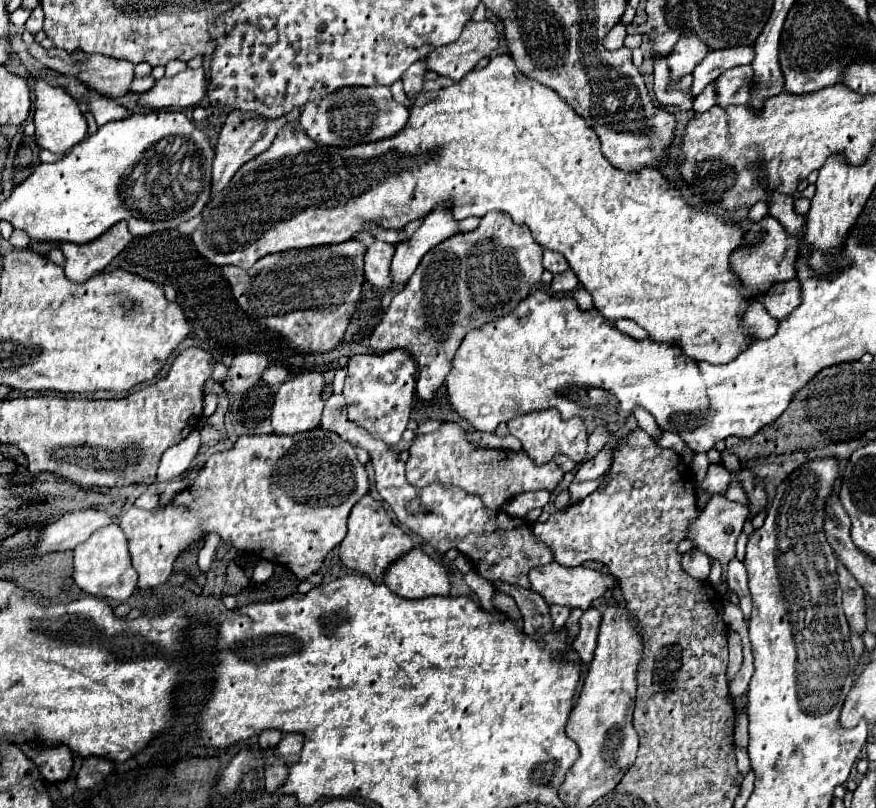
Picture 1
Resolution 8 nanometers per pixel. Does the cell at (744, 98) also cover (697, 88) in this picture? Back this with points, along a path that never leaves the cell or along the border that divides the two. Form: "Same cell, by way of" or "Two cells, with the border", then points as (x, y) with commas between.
Two cells, with the border (715, 82), (716, 79), (719, 79), (719, 76), (723, 75), (723, 72), (726, 72), (731, 68), (736, 68), (737, 66), (751, 64)

